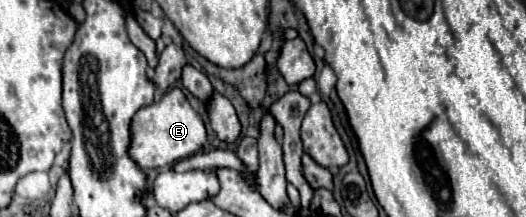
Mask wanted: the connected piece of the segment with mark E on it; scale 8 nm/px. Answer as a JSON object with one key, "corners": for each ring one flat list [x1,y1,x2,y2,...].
{"corners":[[180,88,168,90,160,102,140,108,130,126,130,158,142,168,166,168,176,164,182,158,188,158,202,150,206,142,206,128,198,112,190,106]]}

